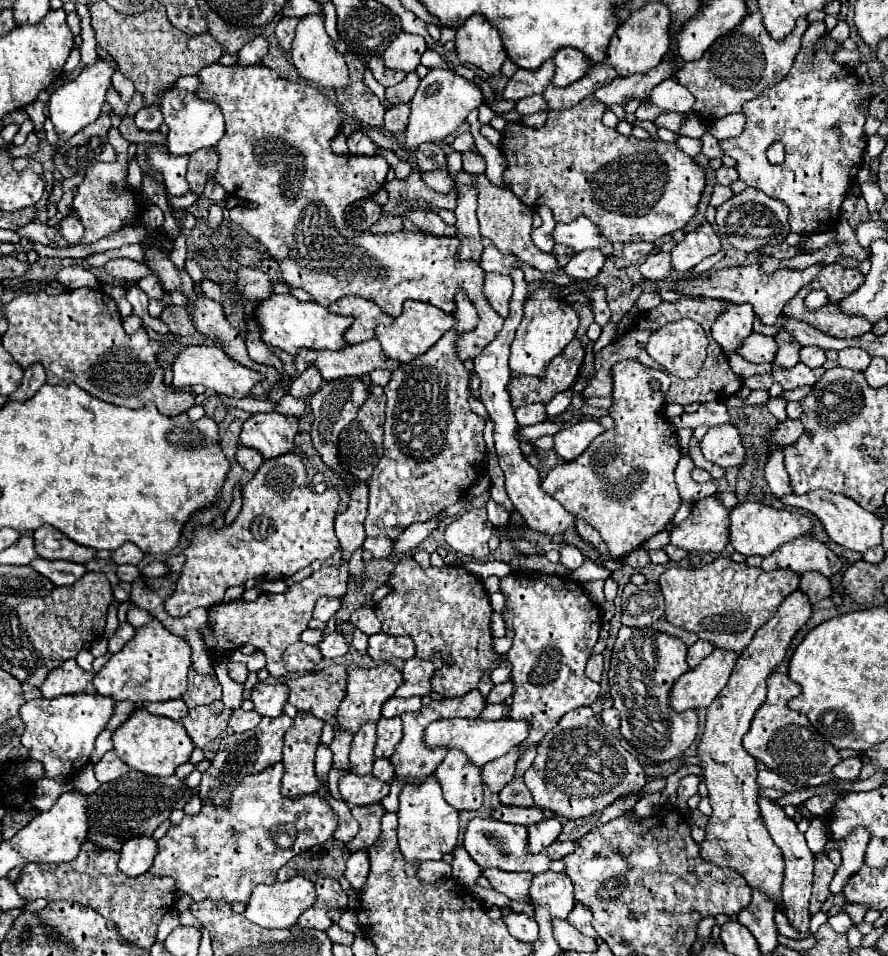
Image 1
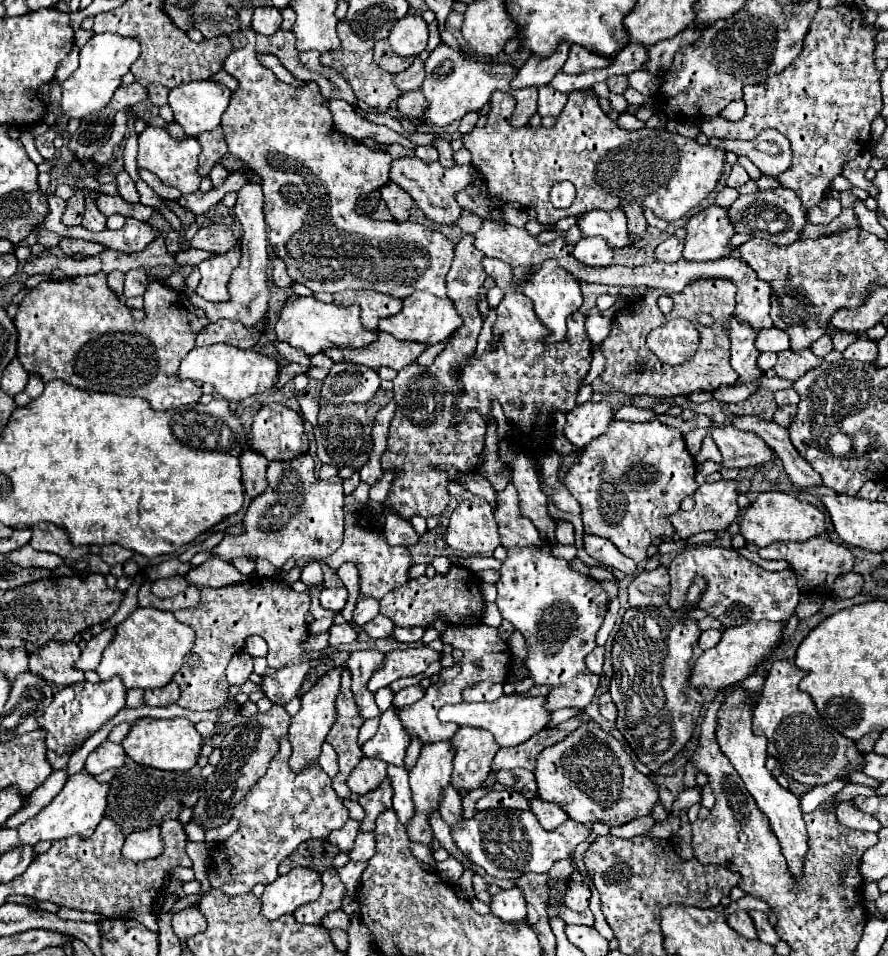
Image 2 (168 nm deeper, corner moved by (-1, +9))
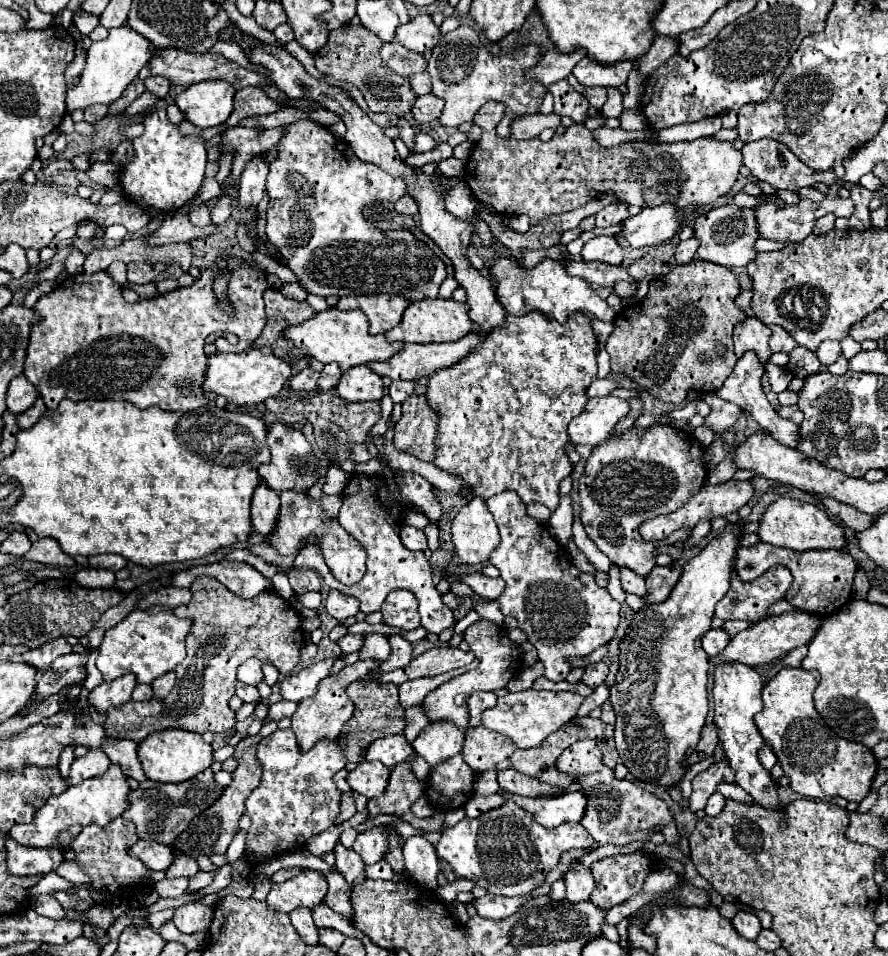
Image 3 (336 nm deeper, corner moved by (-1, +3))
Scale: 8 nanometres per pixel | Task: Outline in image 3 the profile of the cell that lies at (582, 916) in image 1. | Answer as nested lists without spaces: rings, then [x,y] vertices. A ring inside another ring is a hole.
[[[579,864],[577,868],[569,870],[569,874],[565,876],[565,886],[567,886],[567,900],[581,902],[581,900],[589,900],[595,888],[595,882],[589,870]]]

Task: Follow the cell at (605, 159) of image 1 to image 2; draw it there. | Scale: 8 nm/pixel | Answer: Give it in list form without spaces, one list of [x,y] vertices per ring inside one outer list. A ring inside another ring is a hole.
[[[495,92],[489,104],[487,124],[463,136],[465,148],[471,152],[471,164],[481,172],[491,196],[533,208],[541,224],[555,224],[565,216],[587,210],[615,210],[621,204],[649,208],[655,216],[673,222],[705,200],[723,174],[727,150],[699,144],[665,128],[621,130],[605,116],[593,94],[571,92],[553,128],[511,128],[509,118],[515,100],[507,92]],[[561,180],[571,180],[577,188],[575,202],[565,210],[557,210],[549,202],[551,186]]]

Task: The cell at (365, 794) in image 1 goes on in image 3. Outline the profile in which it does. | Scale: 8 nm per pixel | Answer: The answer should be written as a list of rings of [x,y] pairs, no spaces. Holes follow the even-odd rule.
[[[365,760],[355,770],[349,772],[347,782],[353,788],[353,792],[363,794],[367,798],[375,798],[375,796],[381,796],[385,792],[389,772],[391,770],[385,764]]]

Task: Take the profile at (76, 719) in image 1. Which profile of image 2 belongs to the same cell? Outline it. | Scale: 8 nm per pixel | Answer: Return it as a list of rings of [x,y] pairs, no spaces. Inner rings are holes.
[[[111,678],[107,682],[75,682],[63,690],[59,690],[45,710],[45,714],[39,718],[39,726],[47,730],[47,748],[65,754],[75,744],[83,744],[93,732],[97,732],[107,720],[111,720],[123,706],[125,706],[125,692],[121,678]]]

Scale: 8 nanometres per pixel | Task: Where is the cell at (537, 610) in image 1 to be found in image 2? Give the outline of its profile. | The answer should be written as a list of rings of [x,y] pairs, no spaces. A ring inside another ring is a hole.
[[[507,484],[507,488],[497,494],[495,520],[499,524],[501,546],[507,548],[507,556],[501,562],[501,578],[495,584],[497,586],[495,604],[499,606],[503,620],[509,620],[515,626],[515,630],[519,630],[525,636],[525,642],[529,646],[529,656],[525,664],[531,672],[531,678],[537,684],[553,686],[553,690],[547,696],[547,710],[555,712],[557,708],[587,708],[593,700],[599,680],[585,668],[585,656],[595,648],[595,634],[607,614],[609,596],[595,578],[571,570],[567,560],[555,558],[551,554],[551,542],[541,538],[533,522],[521,514],[519,496],[513,484]]]

